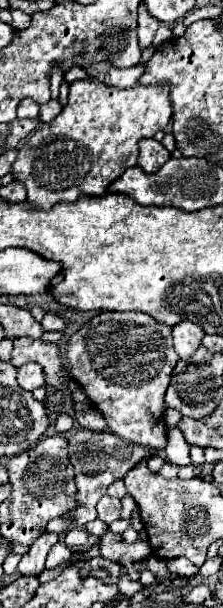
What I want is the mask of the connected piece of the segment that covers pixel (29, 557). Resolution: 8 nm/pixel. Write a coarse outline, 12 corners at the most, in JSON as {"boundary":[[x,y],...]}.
{"boundary":[[45,532],[19,562],[23,576],[45,570],[57,534]]}

